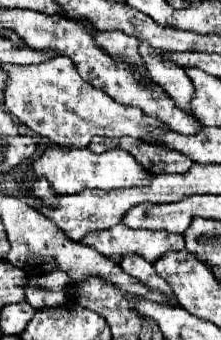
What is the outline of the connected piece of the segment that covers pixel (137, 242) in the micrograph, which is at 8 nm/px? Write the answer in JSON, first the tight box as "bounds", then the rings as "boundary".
{"bounds":[79,223,185,265],"boundary":[[[123,223],[111,229],[87,233],[87,237],[83,237],[79,243],[97,249],[117,265],[127,253],[139,255],[155,263],[159,257],[163,257],[163,253],[179,251],[185,247],[183,235],[173,235],[167,231],[137,231]]]}

